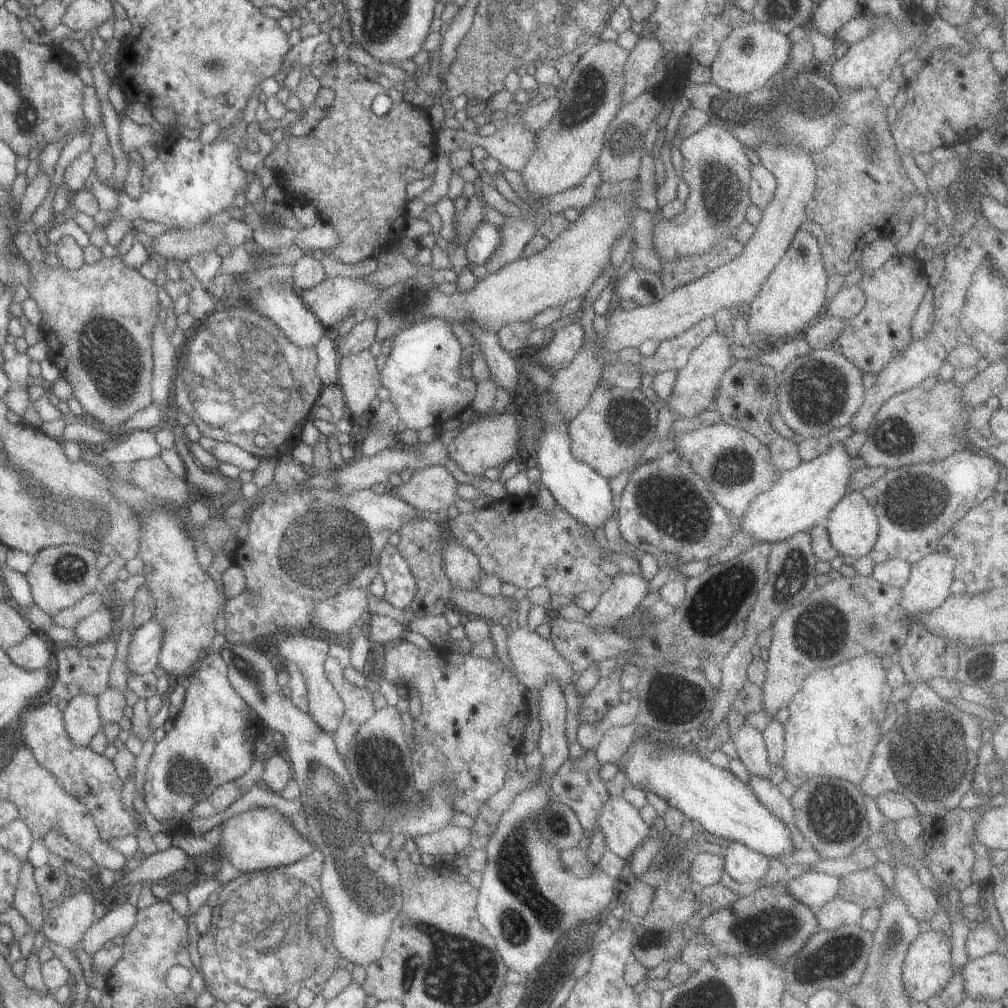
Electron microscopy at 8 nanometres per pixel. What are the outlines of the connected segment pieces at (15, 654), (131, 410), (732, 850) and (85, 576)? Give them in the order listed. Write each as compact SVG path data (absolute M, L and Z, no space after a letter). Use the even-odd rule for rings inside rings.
M33 630L29 636L25 636L21 642L17 642L15 646L7 648L4 652L15 666L25 670L38 670L44 668L49 660L50 653L45 641L41 640Z
M103 256L97 262L83 264L76 270L50 268L46 264L39 266L41 268L31 270L26 290L28 298L37 304L41 314L41 332L49 346L49 360L57 368L59 377L67 380L70 396L81 405L83 415L91 418L89 425L103 432L113 432L119 424L152 402L150 344L158 320L158 287L153 281L142 278L135 269L127 268L120 256Z
M733 841L727 842L723 850L723 871L736 884L763 882L769 869L769 857Z
M68 543L40 549L24 575L32 604L47 615L53 616L53 613L73 606L96 590L99 587L98 571L95 569L96 557L96 551Z

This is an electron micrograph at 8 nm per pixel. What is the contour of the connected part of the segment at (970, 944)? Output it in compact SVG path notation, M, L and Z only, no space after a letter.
M987 918L976 922L973 930L969 930L965 940L967 960L980 958L985 954L999 950L1001 932L991 927Z

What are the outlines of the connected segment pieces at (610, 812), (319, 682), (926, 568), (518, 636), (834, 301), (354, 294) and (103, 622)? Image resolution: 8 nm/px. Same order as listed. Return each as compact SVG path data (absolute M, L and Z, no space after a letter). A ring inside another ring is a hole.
M620 796L609 797L598 809L596 826L601 830L606 849L625 862L648 838L650 830L637 808Z
M287 631L275 632L275 636L272 636L271 639L273 639L273 642L270 646L274 649L275 654L279 654L287 662L295 664L300 671L299 674L303 678L306 689L307 714L311 716L311 720L323 732L332 734L342 720L344 707L338 698L337 692L324 676L323 665L330 645L325 640L319 640L319 638L309 638L299 633L296 635L289 634Z
M939 552L921 556L919 562L910 565L909 577L903 587L899 600L901 609L907 616L917 612L929 612L937 608L949 594L952 576L953 558Z
M524 627L508 629L505 639L506 653L511 664L511 670L517 681L525 689L535 688L535 690L539 690L547 680L553 678L557 682L557 686L561 686L561 690L563 690L569 682L574 683L579 676L573 673L568 662L555 650L550 640L541 638L536 632L531 632Z
M858 284L844 286L824 306L824 312L843 321L849 320L863 307L865 296Z
M365 276L357 277L326 277L322 282L319 282L309 290L303 290L299 293L299 298L303 300L306 308L315 316L315 319L325 328L336 326L343 318L351 315L353 310L361 308L367 311L367 308L375 302L375 298L381 292L381 286L373 286L369 282L365 282Z
M99 608L89 616L85 616L83 620L73 626L72 630L77 636L78 643L92 644L108 638L111 634L110 622L112 615L109 608Z

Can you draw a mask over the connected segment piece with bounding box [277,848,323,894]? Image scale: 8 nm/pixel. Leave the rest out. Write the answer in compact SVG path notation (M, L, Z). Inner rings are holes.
M315 848L313 852L309 852L307 856L299 858L292 864L278 867L277 872L279 874L285 874L295 880L301 880L302 884L307 884L313 888L315 894L320 894L320 888L318 884L319 874L321 874L323 863L323 854Z

